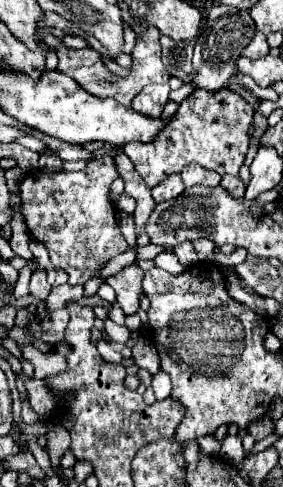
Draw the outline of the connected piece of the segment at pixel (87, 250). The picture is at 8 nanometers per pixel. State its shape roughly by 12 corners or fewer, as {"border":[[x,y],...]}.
{"border":[[110,155],[78,173],[32,171],[28,231],[84,285],[128,243]]}

